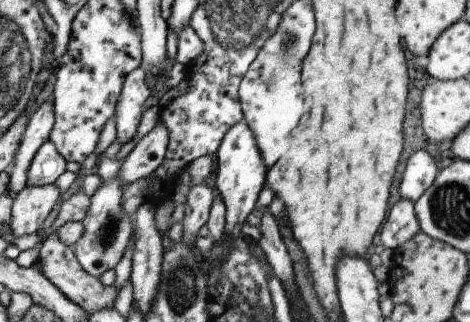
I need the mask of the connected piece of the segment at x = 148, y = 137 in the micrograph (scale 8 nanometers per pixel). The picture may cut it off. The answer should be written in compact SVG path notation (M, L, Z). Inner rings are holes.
M156 123L124 158L118 177L122 186L150 178L165 160L169 146L166 125Z

